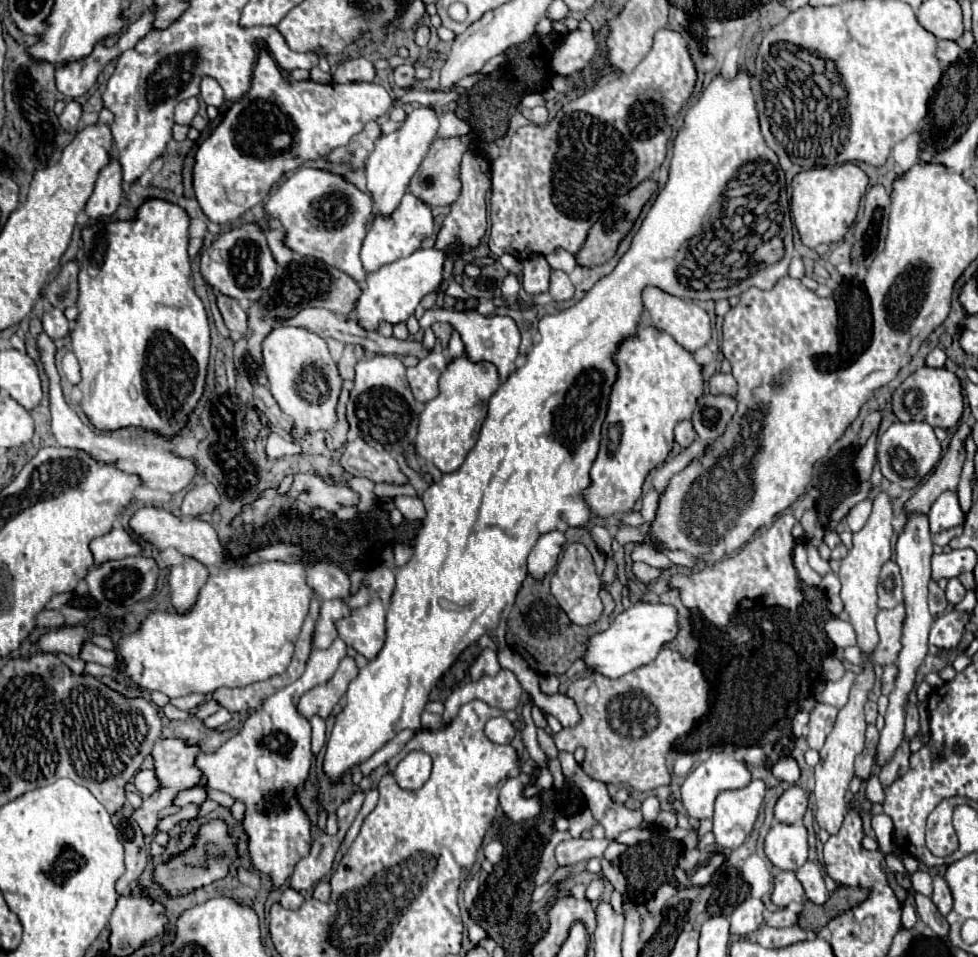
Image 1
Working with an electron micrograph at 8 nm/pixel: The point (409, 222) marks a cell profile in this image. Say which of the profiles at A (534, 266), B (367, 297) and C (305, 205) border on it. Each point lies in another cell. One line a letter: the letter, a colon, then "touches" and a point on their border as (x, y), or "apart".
A: apart
B: touches (395, 260)
C: touches (361, 245)

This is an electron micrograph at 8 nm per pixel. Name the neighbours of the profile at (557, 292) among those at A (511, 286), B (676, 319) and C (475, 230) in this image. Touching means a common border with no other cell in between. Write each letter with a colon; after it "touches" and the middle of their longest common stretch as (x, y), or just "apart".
A: apart
B: apart
C: apart

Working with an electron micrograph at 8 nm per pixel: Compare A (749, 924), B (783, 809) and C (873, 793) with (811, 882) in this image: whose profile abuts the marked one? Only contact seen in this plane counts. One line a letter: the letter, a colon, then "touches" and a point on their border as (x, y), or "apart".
A: apart
B: apart
C: apart

